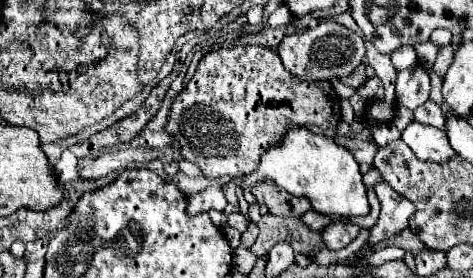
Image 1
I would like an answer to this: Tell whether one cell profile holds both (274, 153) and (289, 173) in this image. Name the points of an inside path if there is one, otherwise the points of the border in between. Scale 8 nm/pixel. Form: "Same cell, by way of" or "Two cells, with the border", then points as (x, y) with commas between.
Same cell, by way of (281, 163)

